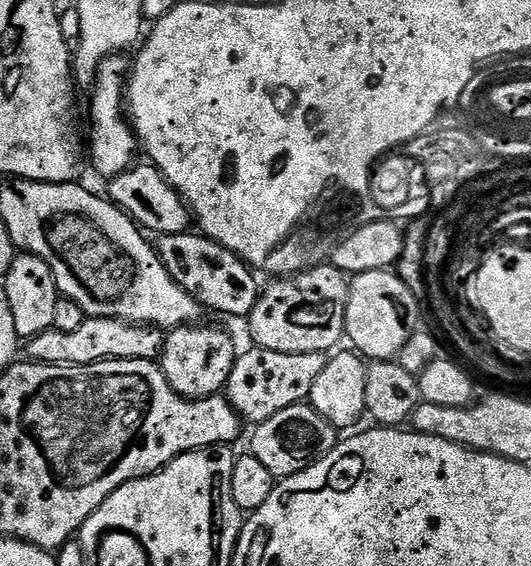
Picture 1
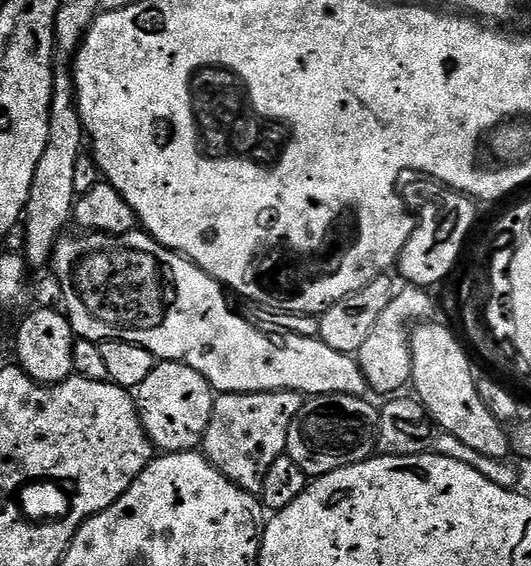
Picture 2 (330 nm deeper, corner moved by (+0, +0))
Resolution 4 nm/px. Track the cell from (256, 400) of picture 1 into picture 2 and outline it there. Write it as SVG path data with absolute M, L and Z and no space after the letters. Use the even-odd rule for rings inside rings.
M225 392L216 396L210 414L210 426L202 445L202 455L230 482L242 490L259 494L270 466L288 450L290 422L304 405L299 392Z

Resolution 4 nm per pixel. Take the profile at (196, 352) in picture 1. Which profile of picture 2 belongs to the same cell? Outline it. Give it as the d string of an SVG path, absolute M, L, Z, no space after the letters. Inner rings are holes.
M179 360L157 363L156 369L135 389L136 408L153 449L161 453L191 452L204 442L206 426L210 426L210 414L216 401L210 382L198 370Z

